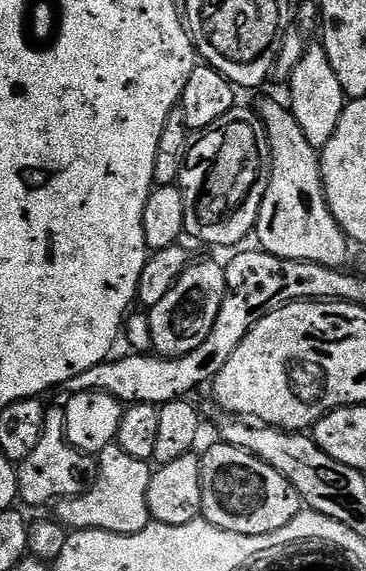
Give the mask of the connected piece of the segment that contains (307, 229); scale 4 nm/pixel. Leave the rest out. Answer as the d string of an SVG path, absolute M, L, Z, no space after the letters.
M264 101L258 106L260 122L268 131L272 152L272 174L258 211L254 230L259 248L270 255L278 255L291 261L313 261L319 265L344 267L349 264L349 238L345 237L340 224L328 206L320 170L320 154L306 139L298 119L294 119L287 104Z

